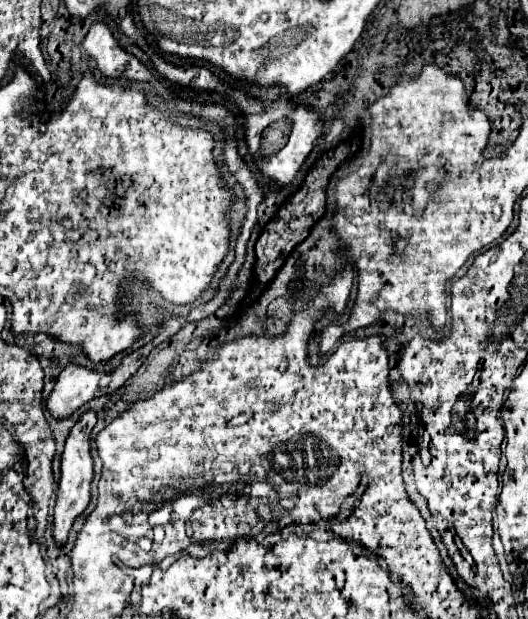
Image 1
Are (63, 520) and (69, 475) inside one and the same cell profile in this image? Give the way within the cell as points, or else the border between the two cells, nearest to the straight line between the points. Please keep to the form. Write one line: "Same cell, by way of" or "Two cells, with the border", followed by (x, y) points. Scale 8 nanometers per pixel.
Same cell, by way of (68, 498)

